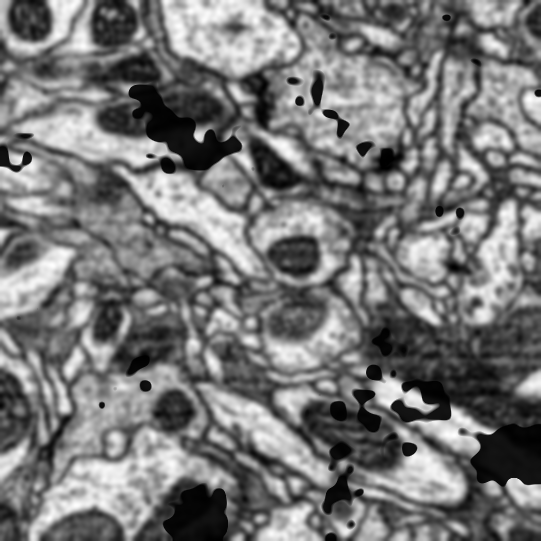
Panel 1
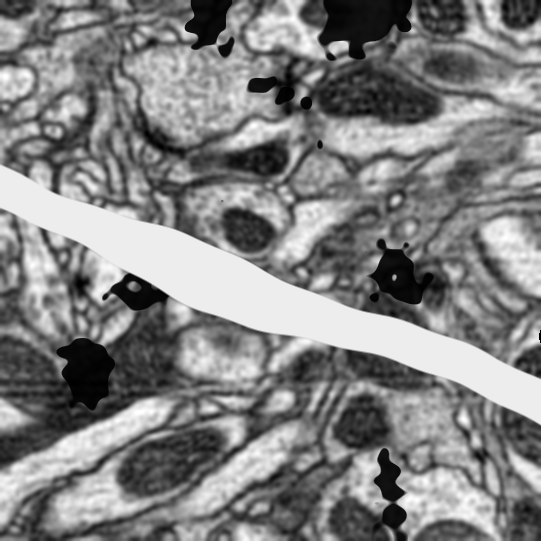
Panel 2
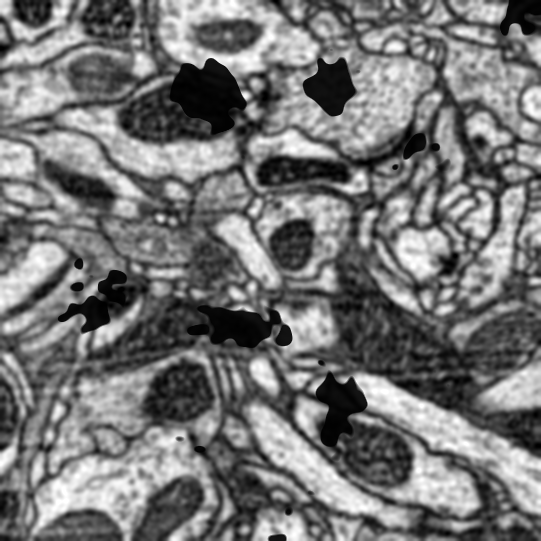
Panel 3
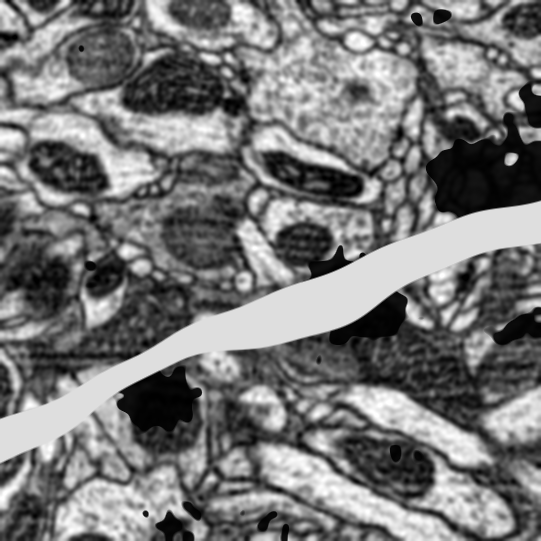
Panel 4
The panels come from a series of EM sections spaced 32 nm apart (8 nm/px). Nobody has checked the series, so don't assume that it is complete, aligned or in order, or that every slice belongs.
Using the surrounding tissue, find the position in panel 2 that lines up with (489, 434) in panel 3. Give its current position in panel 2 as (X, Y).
(31, 457)

